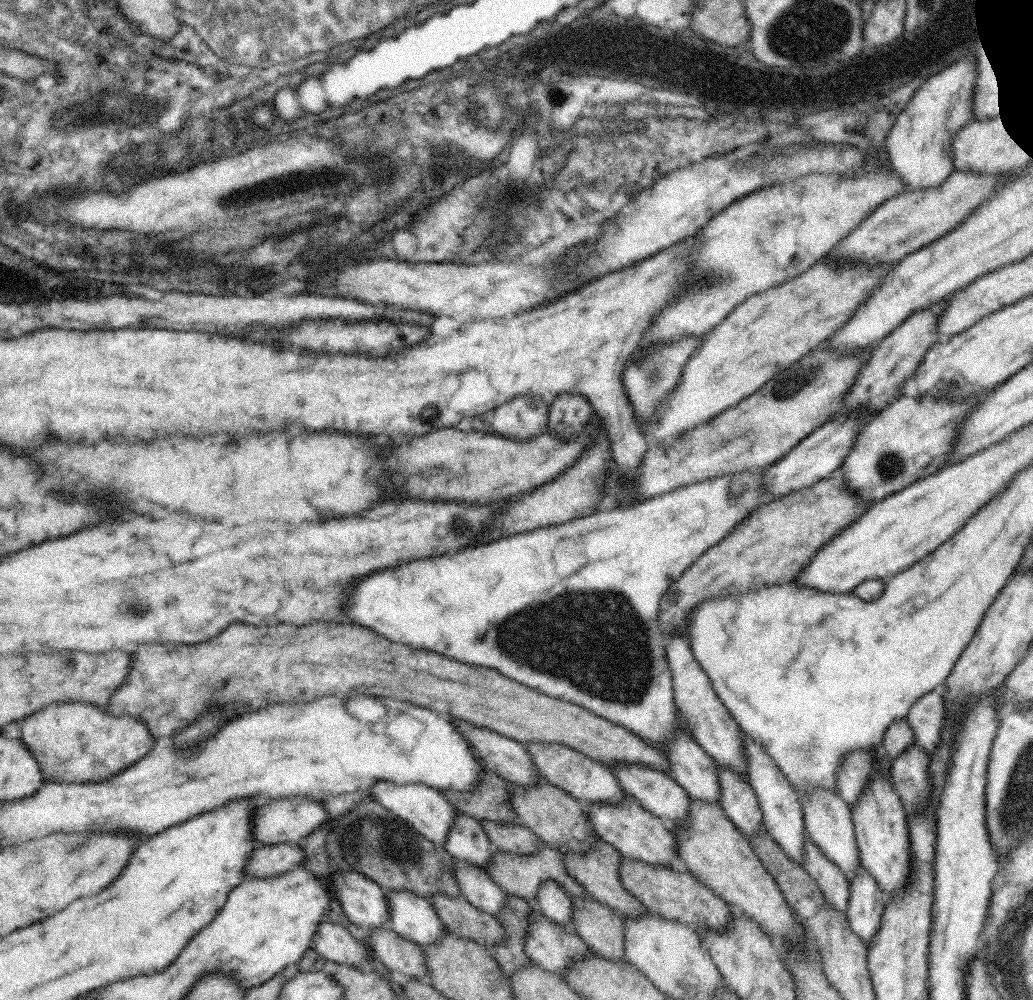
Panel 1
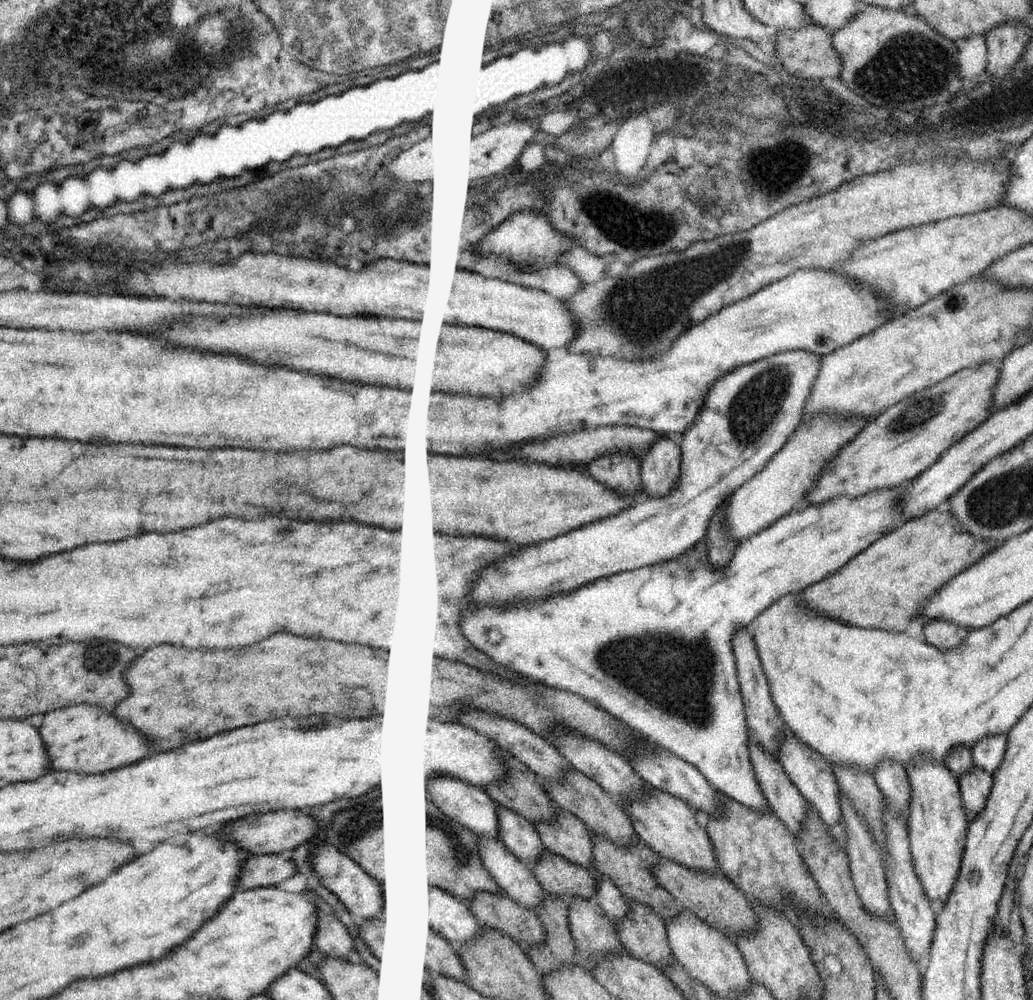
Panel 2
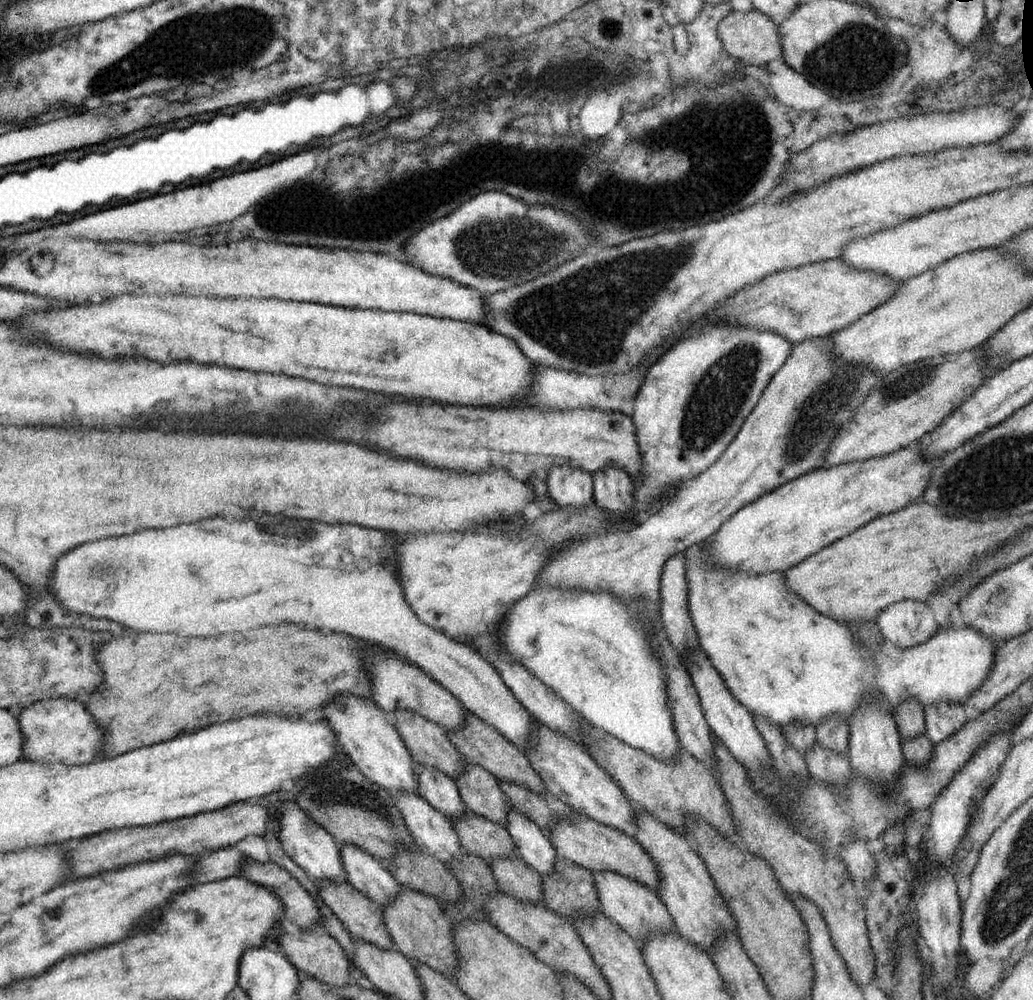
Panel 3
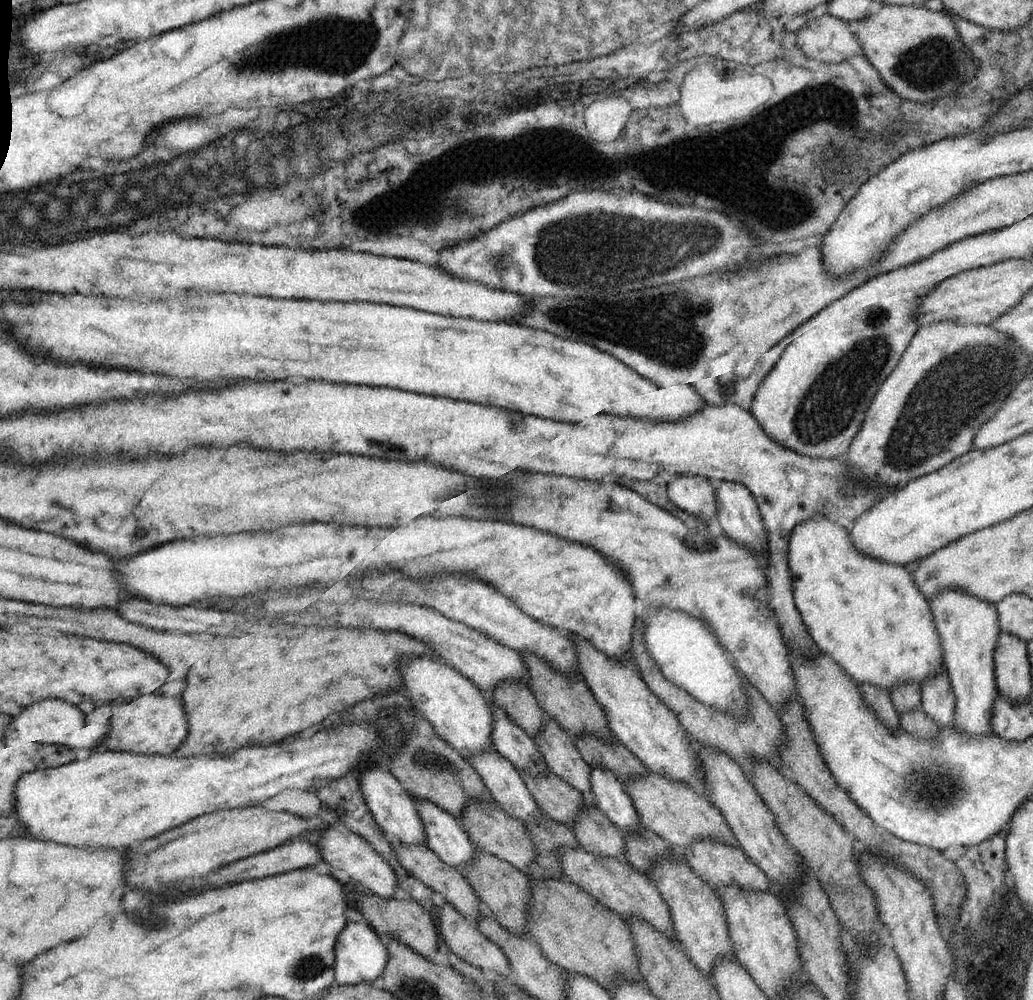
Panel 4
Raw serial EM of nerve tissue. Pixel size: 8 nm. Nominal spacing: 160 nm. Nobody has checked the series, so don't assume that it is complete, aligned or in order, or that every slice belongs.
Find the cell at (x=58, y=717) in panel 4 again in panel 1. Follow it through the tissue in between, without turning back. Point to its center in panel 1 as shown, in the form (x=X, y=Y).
(x=2, y=769)

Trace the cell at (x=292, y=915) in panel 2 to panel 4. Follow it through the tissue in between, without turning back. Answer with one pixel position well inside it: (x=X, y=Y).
(x=274, y=938)

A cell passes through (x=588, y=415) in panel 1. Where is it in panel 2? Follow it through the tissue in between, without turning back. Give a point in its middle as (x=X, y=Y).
(x=661, y=469)

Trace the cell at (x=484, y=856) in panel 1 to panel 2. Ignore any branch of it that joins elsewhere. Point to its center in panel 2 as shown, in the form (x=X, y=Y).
(x=518, y=834)

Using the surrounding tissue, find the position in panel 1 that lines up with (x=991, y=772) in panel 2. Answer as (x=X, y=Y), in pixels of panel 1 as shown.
(x=929, y=721)

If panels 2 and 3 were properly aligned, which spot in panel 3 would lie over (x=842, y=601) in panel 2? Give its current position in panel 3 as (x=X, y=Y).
(x=792, y=591)

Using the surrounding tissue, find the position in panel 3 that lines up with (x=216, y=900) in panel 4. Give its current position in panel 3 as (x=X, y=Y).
(x=111, y=911)

